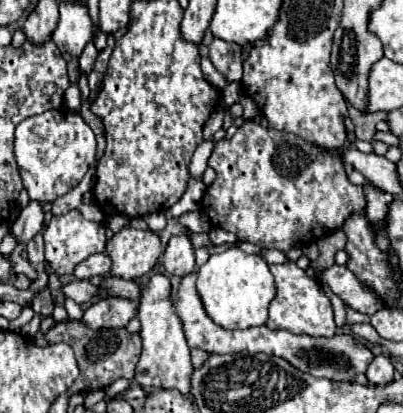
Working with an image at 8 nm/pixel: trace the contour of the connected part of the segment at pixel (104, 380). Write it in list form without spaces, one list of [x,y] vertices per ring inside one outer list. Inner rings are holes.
[[[55,307],[51,317],[57,323],[47,331],[47,335],[45,335],[47,341],[49,343],[65,341],[73,349],[77,365],[79,365],[79,377],[75,379],[75,383],[71,387],[73,393],[85,393],[85,389],[89,389],[89,391],[103,389],[121,377],[133,379],[137,361],[141,355],[141,337],[137,333],[127,333],[127,329],[123,329],[123,327],[93,331],[83,321],[67,321],[65,307]],[[59,321],[63,321],[63,323],[59,323]]]

